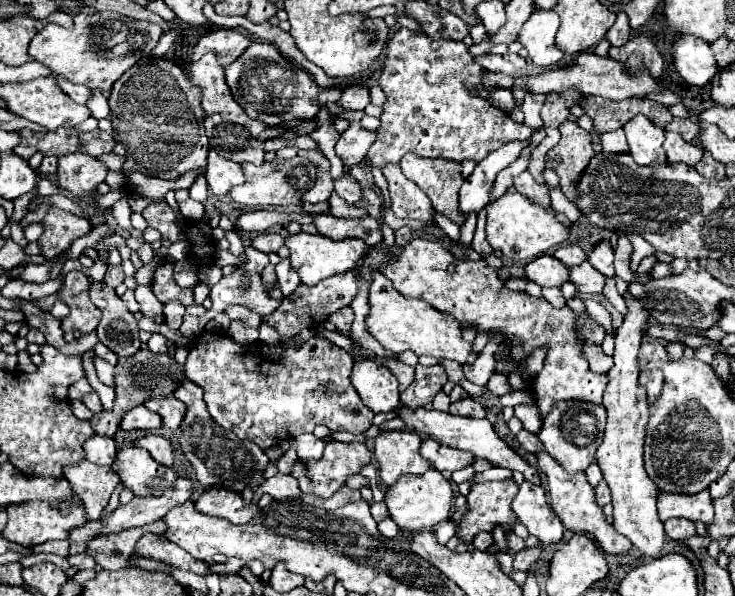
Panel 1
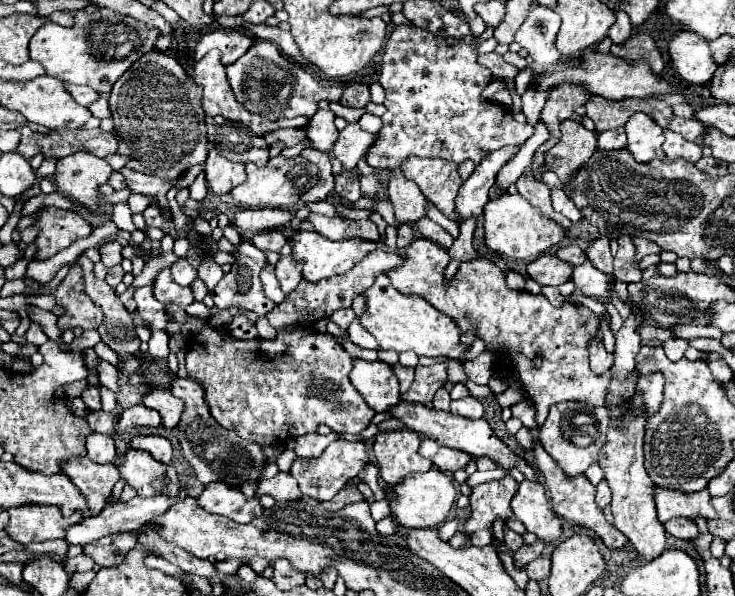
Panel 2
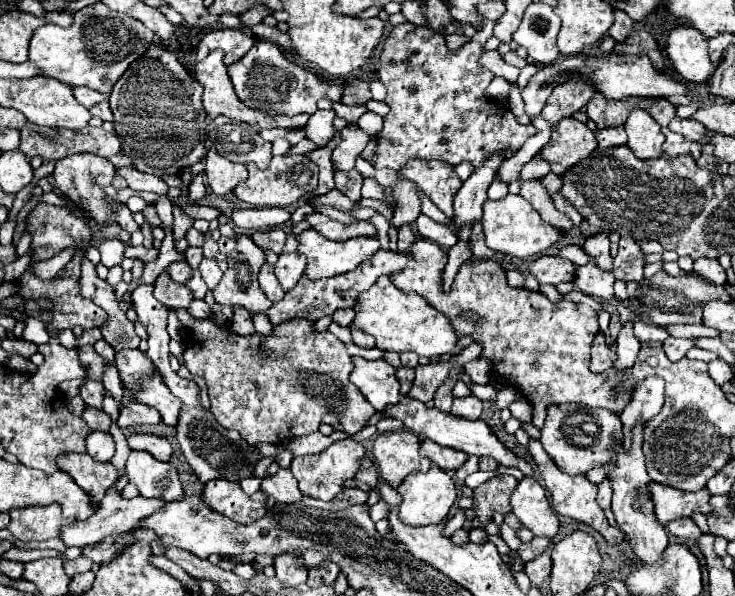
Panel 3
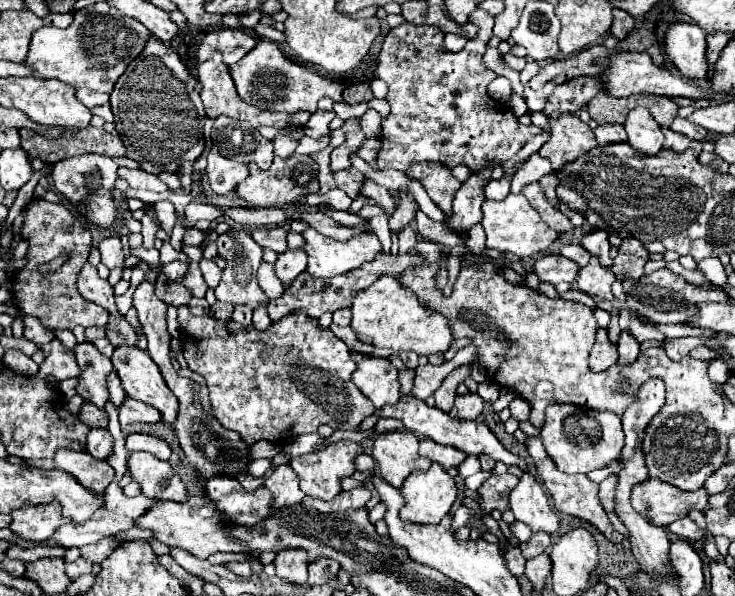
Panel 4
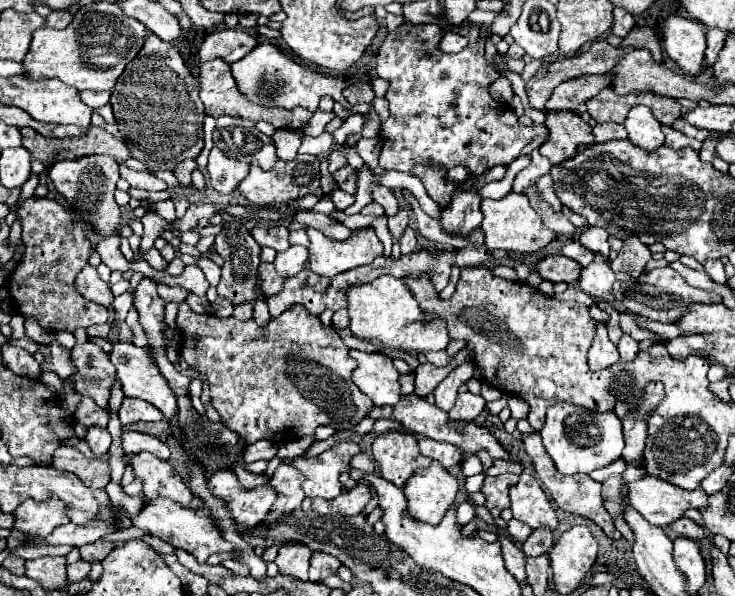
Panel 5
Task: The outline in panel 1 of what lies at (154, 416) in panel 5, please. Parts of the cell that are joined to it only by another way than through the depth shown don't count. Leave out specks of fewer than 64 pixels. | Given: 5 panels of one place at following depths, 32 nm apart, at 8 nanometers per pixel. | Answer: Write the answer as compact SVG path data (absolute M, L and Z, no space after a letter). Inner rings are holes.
M136 406L134 410L128 410L120 422L122 430L158 430L162 426L162 418L146 410L144 406Z

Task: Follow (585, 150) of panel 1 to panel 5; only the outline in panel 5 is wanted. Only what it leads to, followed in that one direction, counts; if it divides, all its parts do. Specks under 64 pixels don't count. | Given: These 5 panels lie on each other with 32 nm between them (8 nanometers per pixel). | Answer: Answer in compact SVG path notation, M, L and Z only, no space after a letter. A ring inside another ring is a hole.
M550 110L550 114L546 114L546 128L550 130L550 138L540 148L540 152L552 164L572 158L578 144L594 144L592 128L572 110Z

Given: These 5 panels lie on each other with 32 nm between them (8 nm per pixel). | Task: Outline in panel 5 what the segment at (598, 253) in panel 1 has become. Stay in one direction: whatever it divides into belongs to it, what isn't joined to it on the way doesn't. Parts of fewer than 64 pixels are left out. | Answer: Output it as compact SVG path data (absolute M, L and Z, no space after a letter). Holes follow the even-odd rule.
M588 226L580 232L580 244L584 244L592 252L600 252L608 258L610 244L608 244L608 232L596 226Z

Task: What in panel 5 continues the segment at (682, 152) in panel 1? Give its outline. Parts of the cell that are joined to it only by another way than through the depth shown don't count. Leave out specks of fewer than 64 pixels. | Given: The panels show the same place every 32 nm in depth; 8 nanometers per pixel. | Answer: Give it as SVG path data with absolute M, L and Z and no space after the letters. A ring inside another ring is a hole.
M662 126L662 132L664 132L664 136L666 136L664 144L666 144L668 148L680 150L680 148L686 148L686 146L688 146L688 148L700 150L700 146L702 146L702 142L698 142L698 140L694 140L694 138L688 138L686 134L674 130L672 126Z

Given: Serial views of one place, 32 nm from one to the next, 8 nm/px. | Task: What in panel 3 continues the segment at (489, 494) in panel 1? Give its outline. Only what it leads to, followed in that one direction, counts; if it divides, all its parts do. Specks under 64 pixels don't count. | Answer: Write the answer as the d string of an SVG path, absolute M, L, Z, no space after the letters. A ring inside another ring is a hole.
M508 474L494 476L488 482L480 484L474 490L476 518L472 520L470 526L474 526L474 528L486 526L486 522L492 518L494 512L500 512L500 514L510 512L510 494L516 488L516 484L518 484L518 480Z

